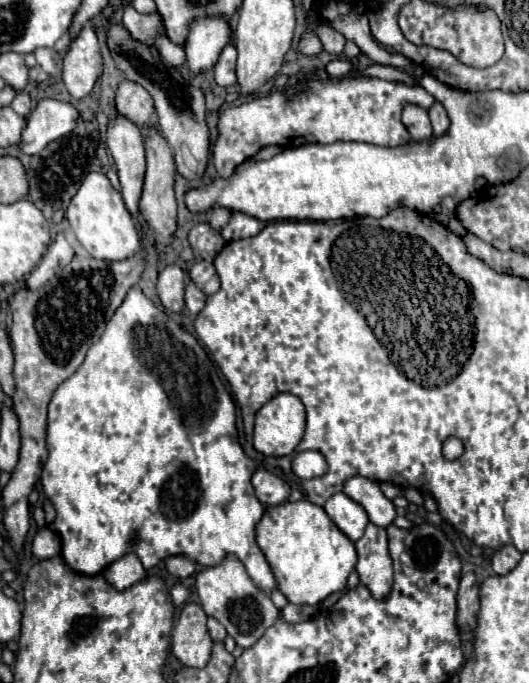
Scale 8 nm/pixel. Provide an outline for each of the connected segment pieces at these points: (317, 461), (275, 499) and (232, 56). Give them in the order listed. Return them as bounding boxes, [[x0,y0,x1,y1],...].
[[293,450,325,480],[251,468,289,506],[215,44,237,86]]

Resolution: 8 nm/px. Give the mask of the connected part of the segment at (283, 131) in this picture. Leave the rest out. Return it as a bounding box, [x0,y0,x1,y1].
[211,78,433,178]

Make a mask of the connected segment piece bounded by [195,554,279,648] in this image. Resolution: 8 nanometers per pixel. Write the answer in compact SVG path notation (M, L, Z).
M227 554L217 566L199 570L195 576L195 590L205 614L217 618L225 626L227 634L243 648L253 646L263 636L265 628L269 628L269 624L273 624L279 616L279 610L271 598L255 586L243 562L233 554Z

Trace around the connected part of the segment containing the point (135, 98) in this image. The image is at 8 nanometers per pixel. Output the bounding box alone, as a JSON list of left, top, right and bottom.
[115,80,155,126]

